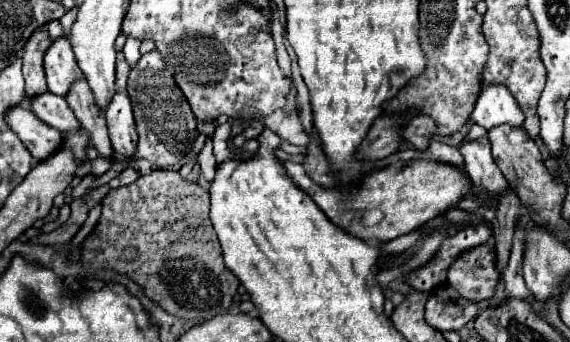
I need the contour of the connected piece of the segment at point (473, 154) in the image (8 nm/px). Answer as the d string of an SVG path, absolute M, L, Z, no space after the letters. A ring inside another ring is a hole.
M486 137L474 141L464 139L458 149L464 157L464 169L472 179L472 185L482 185L490 193L502 193L508 187L508 181L492 159L490 143Z

